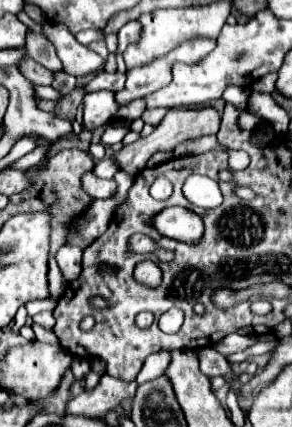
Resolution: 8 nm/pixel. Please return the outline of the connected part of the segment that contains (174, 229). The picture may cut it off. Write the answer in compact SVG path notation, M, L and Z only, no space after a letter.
M164 208L162 212L158 212L156 216L152 216L150 226L166 238L174 238L174 240L182 240L182 242L196 242L202 236L202 218L188 210L188 208Z

